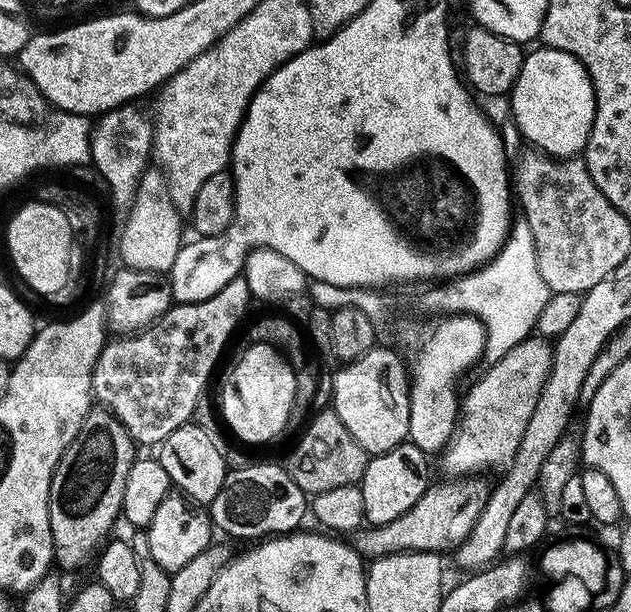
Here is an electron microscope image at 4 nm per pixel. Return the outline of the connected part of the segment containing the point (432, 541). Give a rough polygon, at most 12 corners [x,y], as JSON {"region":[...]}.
{"region":[[475,476],[428,485],[353,535],[364,560],[454,551],[487,503]]}

